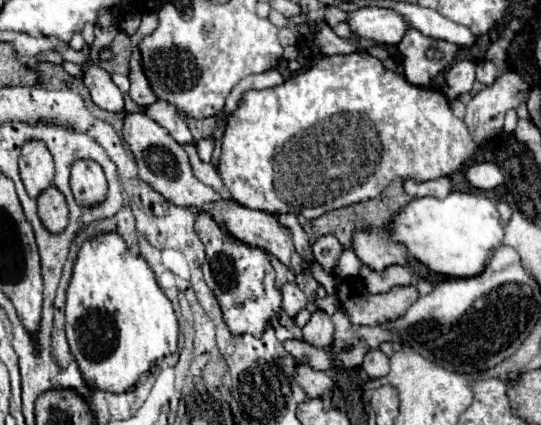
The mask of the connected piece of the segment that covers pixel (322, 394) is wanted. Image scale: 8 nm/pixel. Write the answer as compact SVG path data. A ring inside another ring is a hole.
M296 365L294 381L304 389L304 393L310 399L320 399L324 403L324 409L330 409L330 397L332 397L332 379L324 371L314 371L308 365Z

